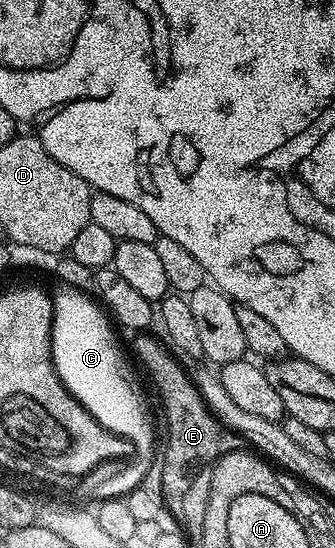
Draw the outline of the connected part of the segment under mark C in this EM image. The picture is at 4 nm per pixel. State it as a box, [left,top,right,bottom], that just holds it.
[51,288,153,454]

